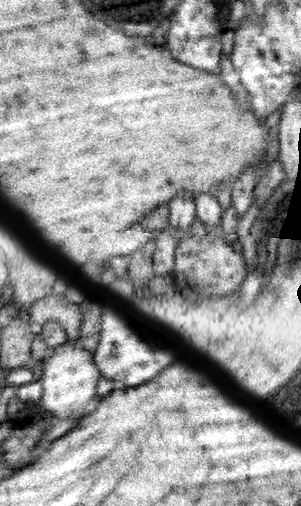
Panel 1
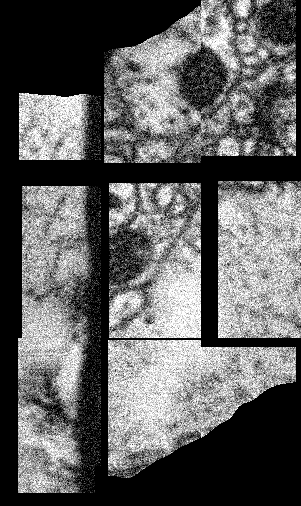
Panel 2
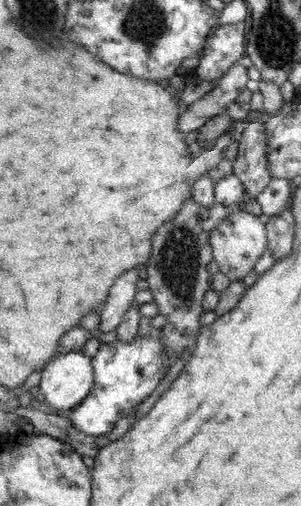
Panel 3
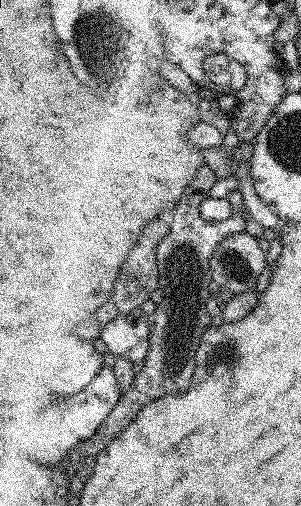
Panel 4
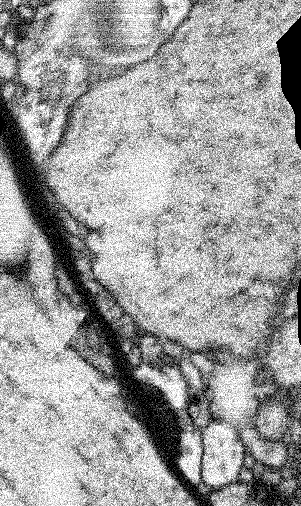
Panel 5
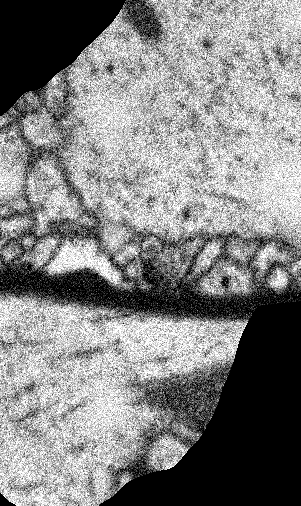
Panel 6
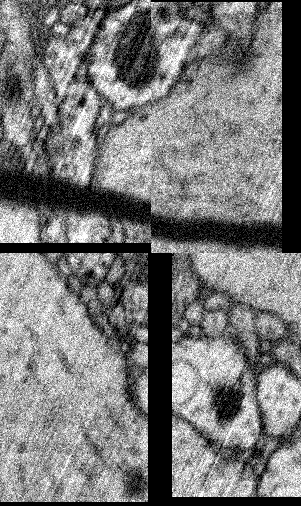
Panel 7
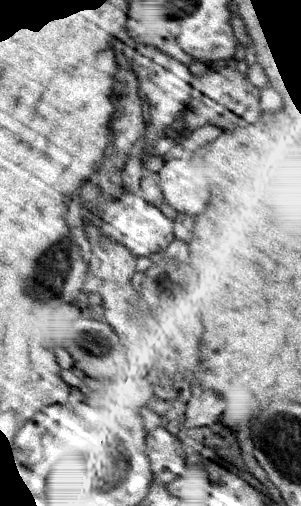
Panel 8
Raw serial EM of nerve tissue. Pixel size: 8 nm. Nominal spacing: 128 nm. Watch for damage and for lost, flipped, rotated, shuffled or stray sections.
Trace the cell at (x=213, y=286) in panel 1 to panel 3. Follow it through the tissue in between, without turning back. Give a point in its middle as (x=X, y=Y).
(x=238, y=241)

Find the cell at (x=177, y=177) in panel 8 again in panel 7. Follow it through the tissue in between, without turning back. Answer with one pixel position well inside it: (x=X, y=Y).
(x=283, y=400)

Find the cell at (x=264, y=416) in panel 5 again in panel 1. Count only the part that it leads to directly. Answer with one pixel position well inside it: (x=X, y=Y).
(x=16, y=344)

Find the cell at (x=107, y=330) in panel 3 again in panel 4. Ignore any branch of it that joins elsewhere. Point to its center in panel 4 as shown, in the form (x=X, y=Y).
(x=137, y=280)

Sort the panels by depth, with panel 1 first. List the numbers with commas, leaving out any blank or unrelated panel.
1, 6, 5, 7, 3, 2, 4, 8

